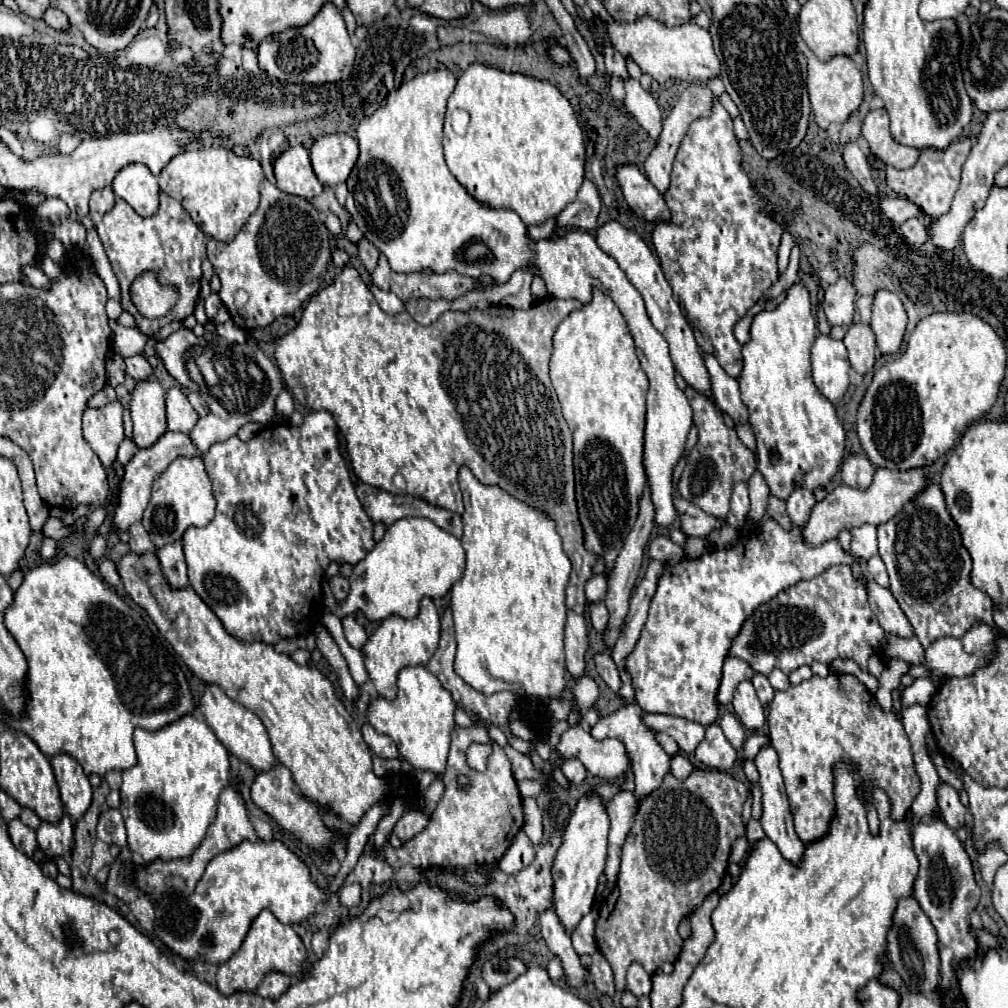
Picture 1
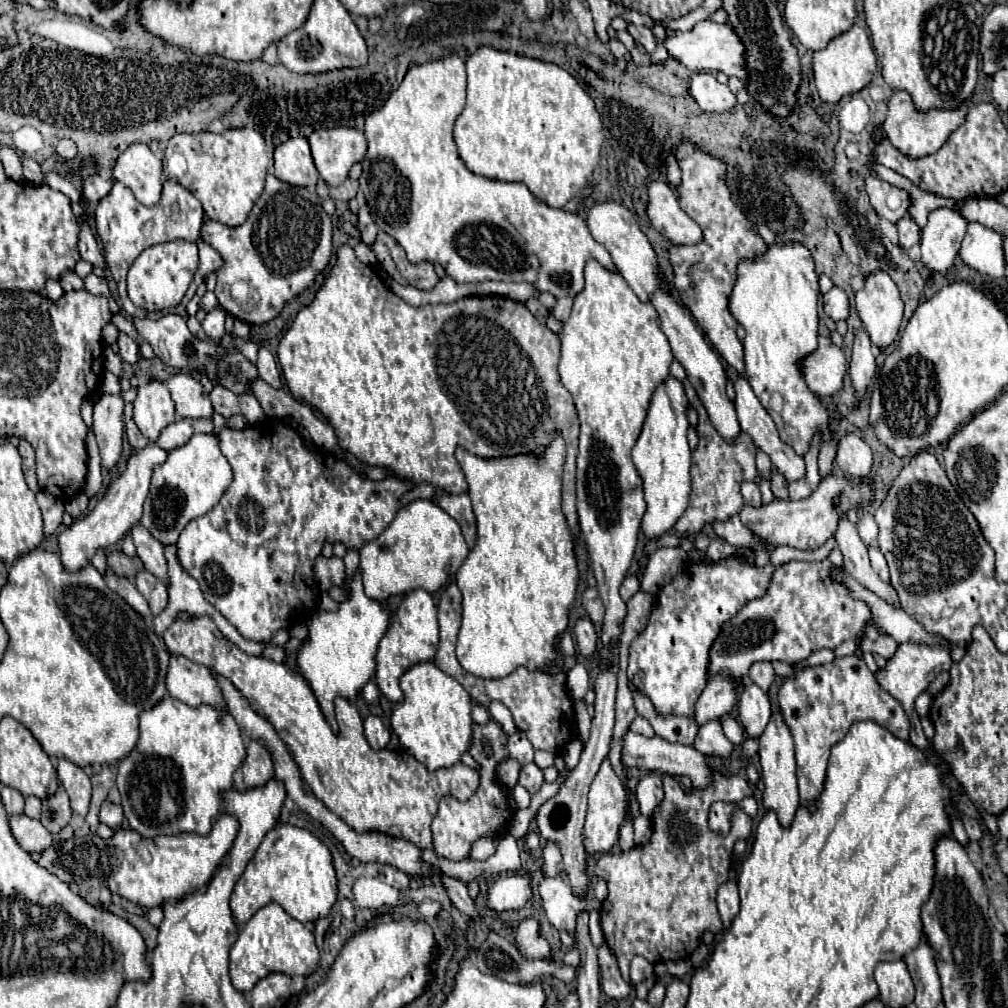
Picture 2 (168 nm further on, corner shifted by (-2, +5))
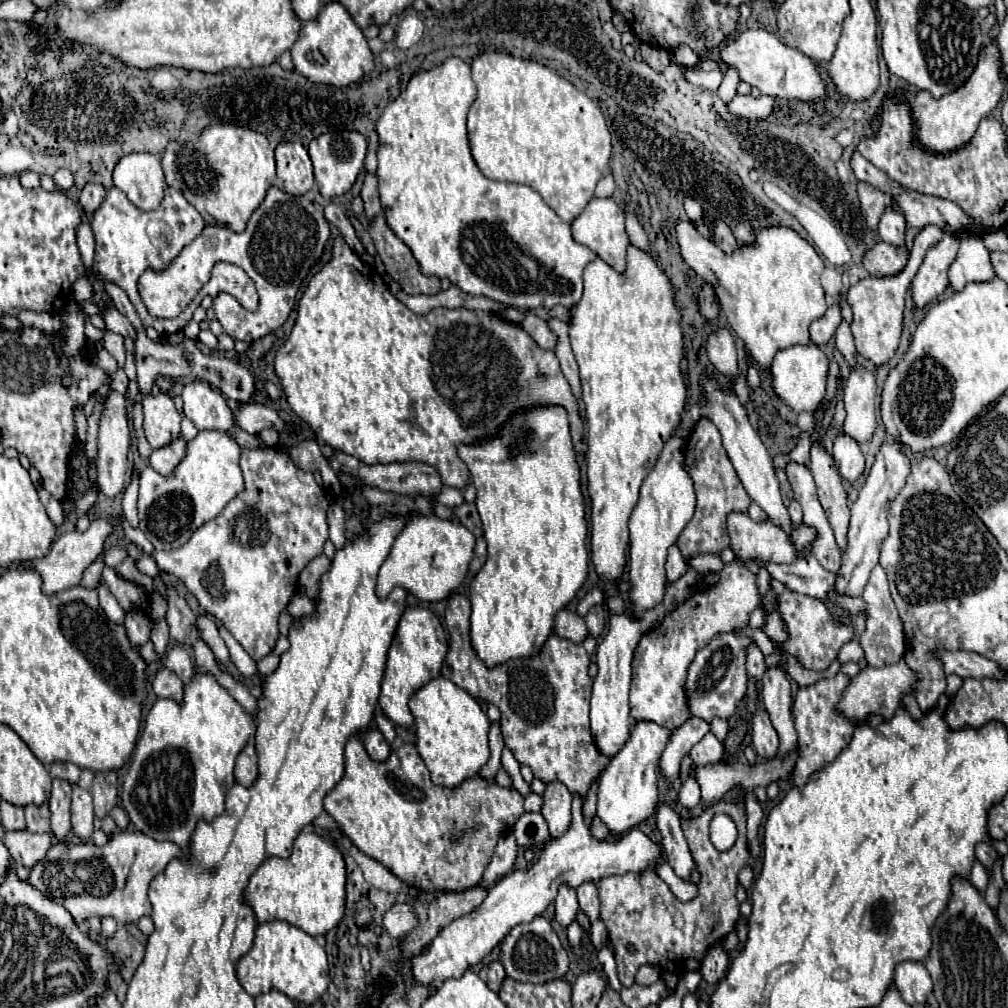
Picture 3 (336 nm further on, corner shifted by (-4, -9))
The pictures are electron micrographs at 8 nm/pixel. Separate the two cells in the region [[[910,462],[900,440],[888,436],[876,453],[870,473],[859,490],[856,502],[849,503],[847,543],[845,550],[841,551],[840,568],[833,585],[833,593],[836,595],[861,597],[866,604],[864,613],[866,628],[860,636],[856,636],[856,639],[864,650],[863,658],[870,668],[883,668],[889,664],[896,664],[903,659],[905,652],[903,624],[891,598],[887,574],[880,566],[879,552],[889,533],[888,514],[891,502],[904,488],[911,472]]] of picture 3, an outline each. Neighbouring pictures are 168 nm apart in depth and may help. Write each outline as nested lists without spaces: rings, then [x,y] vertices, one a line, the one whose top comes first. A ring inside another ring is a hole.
[[[891,436],[885,439],[876,453],[870,473],[859,490],[856,502],[849,503],[849,526],[845,550],[841,551],[841,563],[836,573],[833,593],[842,596],[862,597],[862,593],[872,569],[879,563],[879,552],[883,541],[888,537],[888,514],[891,502],[904,488],[911,472],[911,460],[905,453],[900,440]]]
[[[880,563],[872,569],[861,598],[866,604],[866,628],[856,639],[864,650],[863,658],[868,662],[867,667],[883,668],[889,664],[896,664],[903,659],[906,641],[899,612],[891,598],[887,574]]]

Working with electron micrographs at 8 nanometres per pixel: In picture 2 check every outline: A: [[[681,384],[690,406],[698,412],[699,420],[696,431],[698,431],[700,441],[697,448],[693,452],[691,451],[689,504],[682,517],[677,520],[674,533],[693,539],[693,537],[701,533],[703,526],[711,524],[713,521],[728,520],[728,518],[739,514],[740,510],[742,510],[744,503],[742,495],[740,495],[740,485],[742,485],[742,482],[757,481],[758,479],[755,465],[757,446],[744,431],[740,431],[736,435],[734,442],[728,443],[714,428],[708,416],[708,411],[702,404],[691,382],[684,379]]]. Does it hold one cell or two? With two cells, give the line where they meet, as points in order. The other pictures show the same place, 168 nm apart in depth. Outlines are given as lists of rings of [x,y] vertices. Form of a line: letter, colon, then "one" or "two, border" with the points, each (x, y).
A: one

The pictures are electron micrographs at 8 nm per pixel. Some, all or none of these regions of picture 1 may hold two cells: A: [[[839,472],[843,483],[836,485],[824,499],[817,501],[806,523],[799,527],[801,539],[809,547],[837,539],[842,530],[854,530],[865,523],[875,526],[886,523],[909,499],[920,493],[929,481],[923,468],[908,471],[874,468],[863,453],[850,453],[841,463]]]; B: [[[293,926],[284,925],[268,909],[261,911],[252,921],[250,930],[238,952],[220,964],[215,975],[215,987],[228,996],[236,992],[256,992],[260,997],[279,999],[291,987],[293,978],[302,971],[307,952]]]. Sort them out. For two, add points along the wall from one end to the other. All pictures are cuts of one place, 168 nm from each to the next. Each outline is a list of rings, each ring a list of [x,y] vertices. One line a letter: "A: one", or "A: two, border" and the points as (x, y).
A: two, border (875, 468), (871, 483), (863, 489), (843, 483)
B: two, border (293, 977), (284, 972), (271, 970), (259, 982), (255, 991)

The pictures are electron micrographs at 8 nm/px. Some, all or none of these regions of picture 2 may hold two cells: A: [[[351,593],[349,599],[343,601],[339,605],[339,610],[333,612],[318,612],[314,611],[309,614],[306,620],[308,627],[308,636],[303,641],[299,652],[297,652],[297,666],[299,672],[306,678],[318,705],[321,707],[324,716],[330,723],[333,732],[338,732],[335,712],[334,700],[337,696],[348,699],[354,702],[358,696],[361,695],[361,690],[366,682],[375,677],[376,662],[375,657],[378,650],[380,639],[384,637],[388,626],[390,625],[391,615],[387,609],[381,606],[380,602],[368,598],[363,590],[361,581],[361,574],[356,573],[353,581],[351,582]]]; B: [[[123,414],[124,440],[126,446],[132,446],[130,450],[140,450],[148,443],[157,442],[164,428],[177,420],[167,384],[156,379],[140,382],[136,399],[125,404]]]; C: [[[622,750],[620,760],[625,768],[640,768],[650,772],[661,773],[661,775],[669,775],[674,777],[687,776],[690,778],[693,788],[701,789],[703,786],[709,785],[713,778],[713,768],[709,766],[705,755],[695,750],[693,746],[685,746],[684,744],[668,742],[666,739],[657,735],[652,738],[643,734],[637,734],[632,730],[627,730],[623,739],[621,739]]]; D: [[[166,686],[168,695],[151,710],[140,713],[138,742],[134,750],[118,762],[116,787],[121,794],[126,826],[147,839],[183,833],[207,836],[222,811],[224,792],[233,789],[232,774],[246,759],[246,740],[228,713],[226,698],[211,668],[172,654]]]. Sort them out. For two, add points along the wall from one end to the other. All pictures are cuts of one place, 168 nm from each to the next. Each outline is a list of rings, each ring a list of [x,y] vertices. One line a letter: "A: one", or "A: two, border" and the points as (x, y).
A: one
B: two, border (133, 403), (133, 421), (141, 434), (149, 442)
C: one
D: two, border (168, 695), (190, 706), (207, 704), (220, 713), (227, 712)

